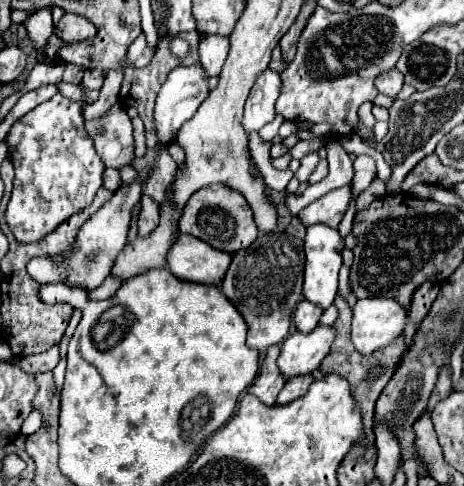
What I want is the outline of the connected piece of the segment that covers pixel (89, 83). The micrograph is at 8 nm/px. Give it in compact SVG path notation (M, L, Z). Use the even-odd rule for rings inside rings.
M86 70L84 72L84 80L82 80L82 86L86 86L88 90L100 90L102 88L102 74L98 70Z

